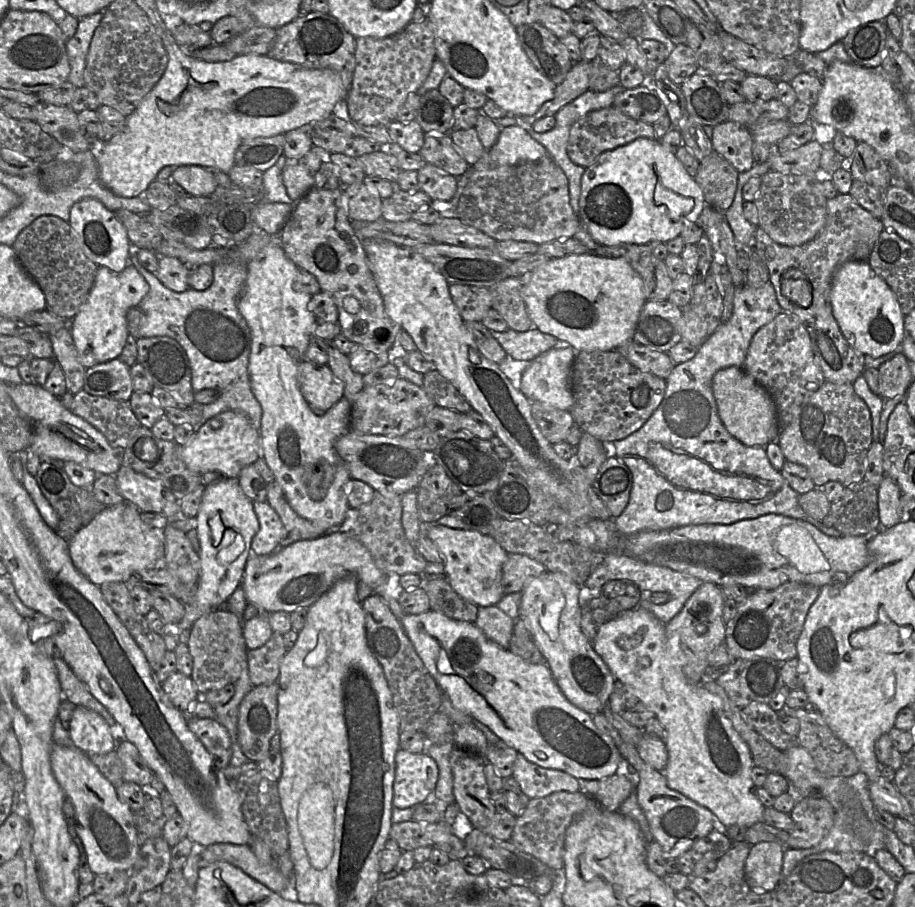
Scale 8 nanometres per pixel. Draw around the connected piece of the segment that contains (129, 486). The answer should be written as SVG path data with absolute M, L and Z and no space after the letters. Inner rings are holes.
M123 465L114 476L118 491L125 502L138 511L159 513L169 521L186 518L181 512L180 501L160 480L149 478Z

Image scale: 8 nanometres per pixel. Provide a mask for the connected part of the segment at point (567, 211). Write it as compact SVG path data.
M488 150L472 166L472 175L459 198L455 217L496 241L514 240L537 245L573 238L579 217L570 204L568 179L550 156L518 165L495 163Z

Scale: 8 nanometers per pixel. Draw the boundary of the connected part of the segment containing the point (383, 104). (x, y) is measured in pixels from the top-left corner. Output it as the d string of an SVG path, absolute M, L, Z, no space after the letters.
M429 15L422 22L411 22L398 33L385 38L356 38L356 67L345 98L348 118L365 126L387 126L395 120L408 95L416 93L424 83L435 58Z

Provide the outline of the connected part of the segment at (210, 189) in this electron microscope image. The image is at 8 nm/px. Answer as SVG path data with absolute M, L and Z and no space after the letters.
M197 165L177 166L170 179L194 196L209 197L217 188L214 173Z

